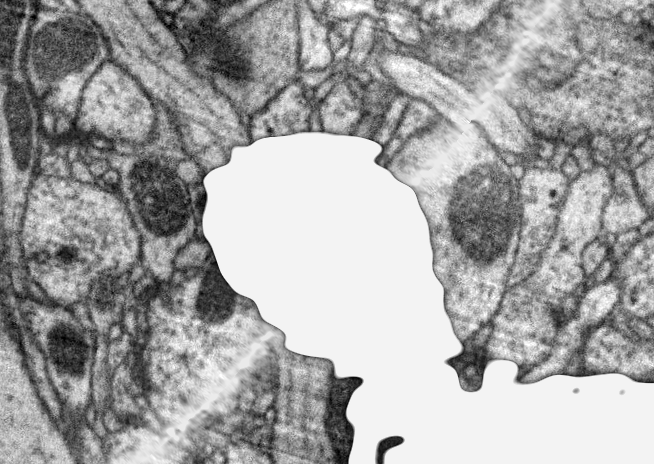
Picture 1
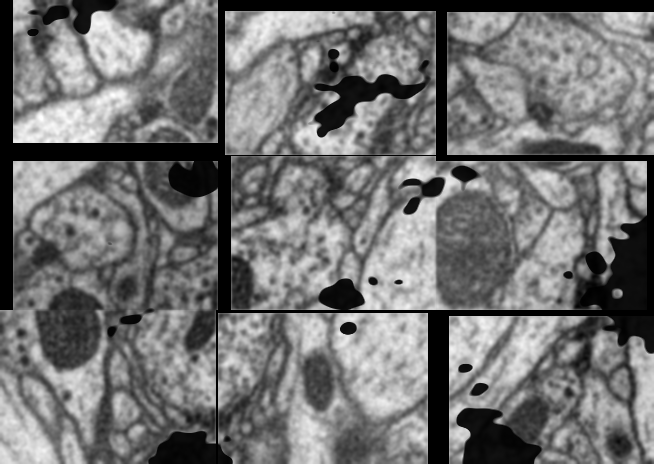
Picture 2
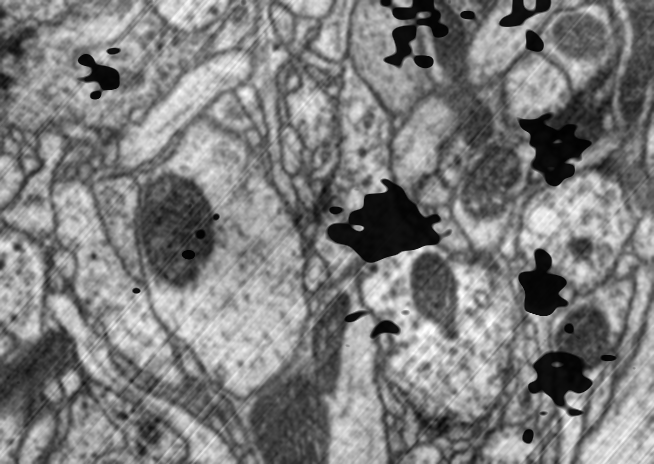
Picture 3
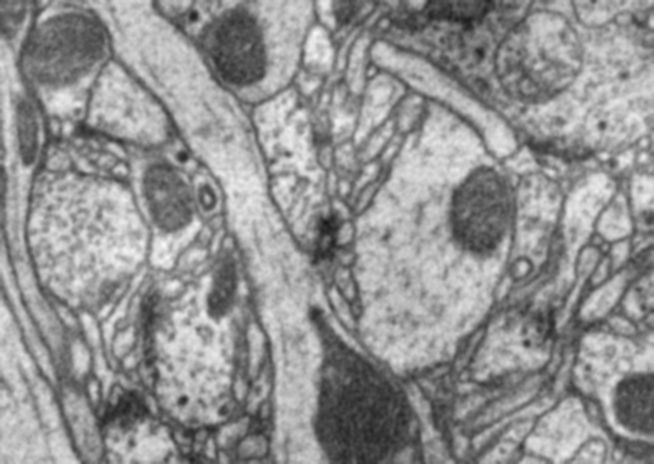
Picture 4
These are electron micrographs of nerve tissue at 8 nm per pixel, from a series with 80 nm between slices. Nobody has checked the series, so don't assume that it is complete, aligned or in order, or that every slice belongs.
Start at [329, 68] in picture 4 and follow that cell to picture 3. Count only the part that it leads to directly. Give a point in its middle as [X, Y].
[331, 43]

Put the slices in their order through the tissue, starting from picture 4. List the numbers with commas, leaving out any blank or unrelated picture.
4, 1, 3, 2

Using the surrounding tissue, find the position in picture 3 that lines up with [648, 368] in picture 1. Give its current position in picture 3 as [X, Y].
[10, 374]

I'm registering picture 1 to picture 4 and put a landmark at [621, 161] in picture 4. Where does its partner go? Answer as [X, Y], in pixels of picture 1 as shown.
[626, 155]

